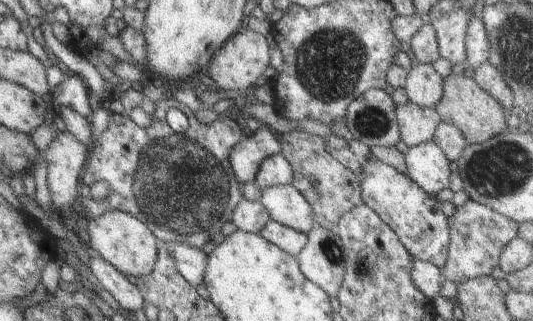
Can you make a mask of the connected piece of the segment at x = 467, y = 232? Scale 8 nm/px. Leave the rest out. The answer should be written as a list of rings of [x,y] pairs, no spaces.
[[[472,200],[454,207],[452,216],[446,217],[446,221],[448,231],[446,260],[439,271],[443,280],[452,281],[454,284],[478,275],[489,275],[490,271],[497,266],[498,255],[504,249],[504,245],[516,238],[516,222]]]

